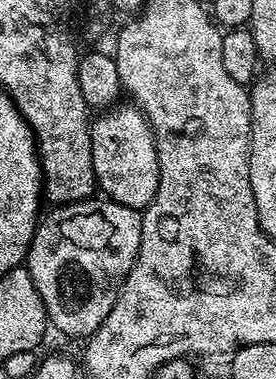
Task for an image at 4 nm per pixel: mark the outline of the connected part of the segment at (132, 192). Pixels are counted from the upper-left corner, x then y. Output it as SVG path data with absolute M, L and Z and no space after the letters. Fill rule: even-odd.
M119 103L100 112L91 122L93 171L95 184L101 193L103 189L104 198L142 211L155 202L157 195L157 147L147 117L134 104L126 104Z

